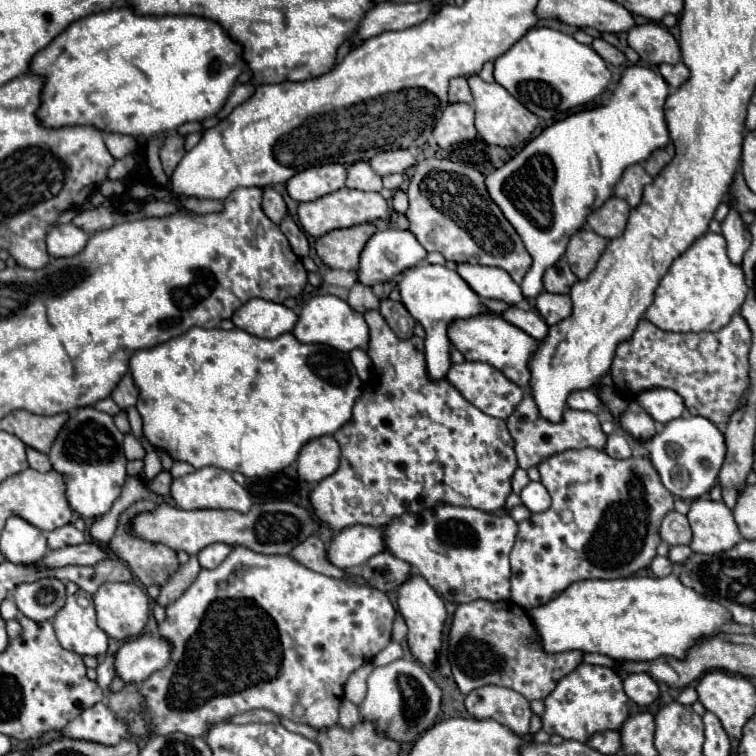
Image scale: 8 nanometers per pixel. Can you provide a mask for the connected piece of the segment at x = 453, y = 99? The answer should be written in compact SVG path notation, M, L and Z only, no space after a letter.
M454 77L450 81L450 103L472 103L472 93L466 77Z

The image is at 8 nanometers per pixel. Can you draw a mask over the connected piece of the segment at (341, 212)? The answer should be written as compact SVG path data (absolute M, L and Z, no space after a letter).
M348 187L328 193L316 201L298 205L298 219L302 223L302 229L312 237L322 237L324 233L332 229L352 227L360 223L376 223L378 219L384 219L386 215L388 215L388 203L380 193L366 193L358 189L348 189Z

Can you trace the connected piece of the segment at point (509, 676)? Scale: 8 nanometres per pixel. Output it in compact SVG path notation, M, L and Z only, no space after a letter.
M472 601L458 605L448 633L448 661L458 689L468 695L484 685L510 687L528 701L548 697L556 683L582 663L582 651L546 653L526 609L514 601Z

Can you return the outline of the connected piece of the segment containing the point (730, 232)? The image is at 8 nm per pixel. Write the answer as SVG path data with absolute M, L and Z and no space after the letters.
M730 207L730 213L722 221L722 235L726 237L726 243L728 243L728 257L736 265L740 265L752 239L748 233L748 227L742 223L742 217L734 207Z

